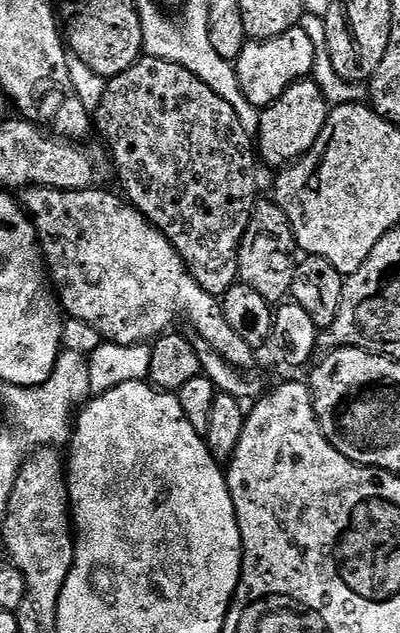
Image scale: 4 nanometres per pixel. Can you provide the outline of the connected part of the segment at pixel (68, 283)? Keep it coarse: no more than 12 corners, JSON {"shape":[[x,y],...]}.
{"shape":[[28,188],[62,311],[104,341],[180,316],[254,369],[216,297],[122,195]]}

